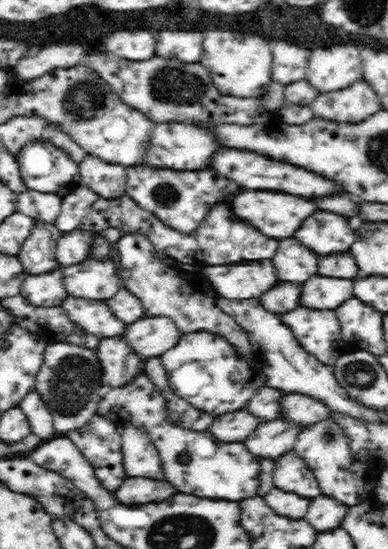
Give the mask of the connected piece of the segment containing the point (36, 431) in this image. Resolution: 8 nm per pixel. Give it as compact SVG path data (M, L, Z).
M36 388L25 398L22 398L18 406L28 418L32 433L42 439L42 442L46 442L56 436L50 410L42 401L42 395L36 391Z

